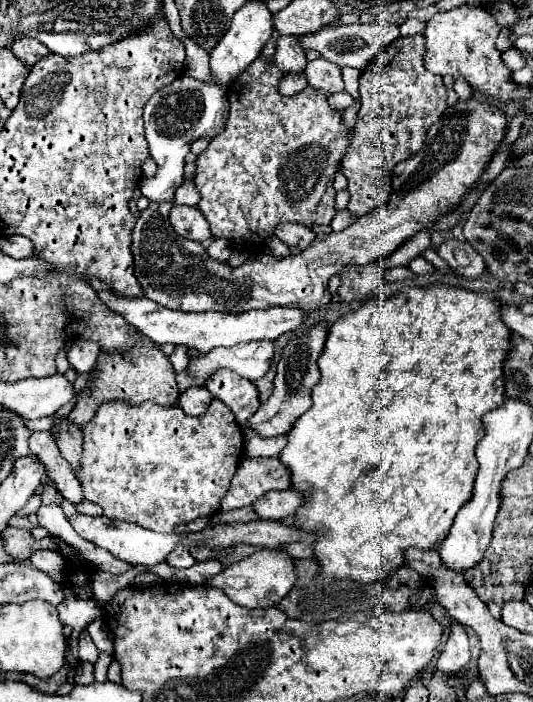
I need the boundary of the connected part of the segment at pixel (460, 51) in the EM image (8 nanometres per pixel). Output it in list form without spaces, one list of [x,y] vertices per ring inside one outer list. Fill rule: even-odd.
[[[460,6],[450,12],[438,12],[428,20],[426,24],[426,52],[424,52],[424,66],[426,70],[440,74],[440,76],[452,76],[458,78],[460,72],[474,72],[474,68],[484,68],[484,54],[480,52],[494,52],[498,54],[496,46],[492,42],[482,44],[482,36],[496,36],[498,24],[490,10],[484,6]],[[484,46],[484,50],[482,50]]]

